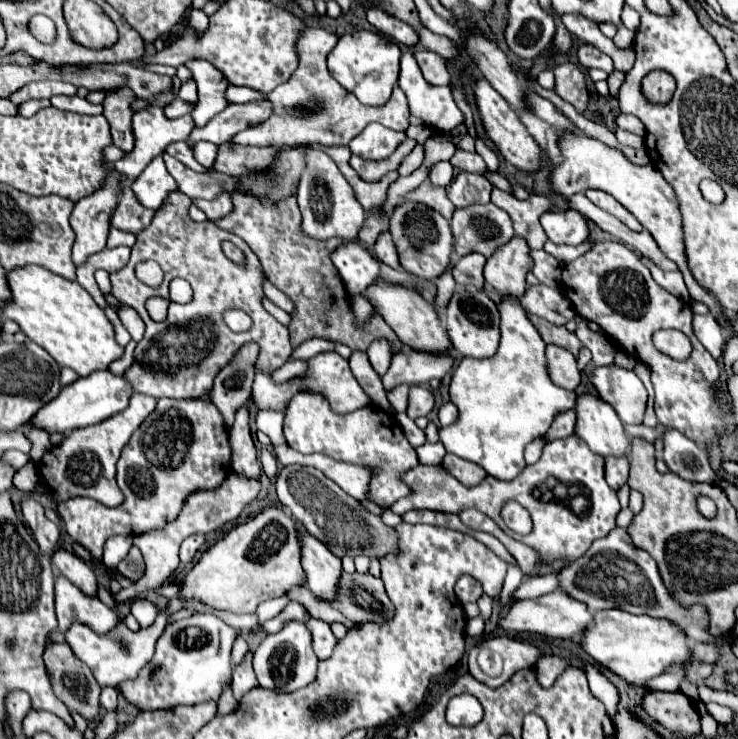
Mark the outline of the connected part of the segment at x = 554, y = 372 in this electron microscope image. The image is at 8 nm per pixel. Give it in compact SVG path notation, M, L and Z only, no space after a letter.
M554 345L546 347L546 369L550 373L548 377L558 387L572 391L580 383L580 371L578 371L576 359L570 355L570 351L562 347L554 347Z

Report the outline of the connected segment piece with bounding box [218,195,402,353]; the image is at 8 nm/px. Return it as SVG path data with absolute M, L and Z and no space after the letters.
M238 195L238 199L232 201L236 207L234 215L220 219L218 227L242 237L248 243L248 247L258 255L266 279L294 301L296 311L292 313L292 323L288 325L294 347L298 347L306 339L324 337L330 341L346 343L350 349L366 351L374 339L390 337L394 343L394 351L398 353L402 349L402 343L394 337L394 331L384 323L384 319L378 313L374 313L368 325L354 327L348 293L338 271L332 273L334 265L328 257L330 251L338 247L338 243L342 241L330 239L330 243L322 243L302 235L302 231L298 231L298 223L302 217L296 199L286 199L286 203L270 203L266 199L250 199L248 195Z

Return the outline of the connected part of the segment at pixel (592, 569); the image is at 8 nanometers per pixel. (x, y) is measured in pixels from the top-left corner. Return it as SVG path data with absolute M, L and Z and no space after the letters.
M626 527L612 529L606 537L592 543L590 551L576 559L574 563L566 565L560 571L560 583L562 589L568 591L574 599L586 603L592 613L602 609L622 609L634 615L650 615L650 617L664 617L674 623L678 623L688 639L694 641L722 641L722 637L712 637L708 633L708 615L704 607L678 607L674 599L670 599L670 593L666 591L656 561L642 549L638 549L630 541L630 533Z

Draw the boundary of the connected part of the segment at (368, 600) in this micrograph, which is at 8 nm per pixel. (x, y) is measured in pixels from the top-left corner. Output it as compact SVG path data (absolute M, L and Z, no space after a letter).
M342 571L334 599L322 599L320 603L338 609L354 623L384 623L394 615L394 607L382 587L382 579L358 571Z

